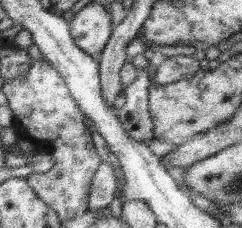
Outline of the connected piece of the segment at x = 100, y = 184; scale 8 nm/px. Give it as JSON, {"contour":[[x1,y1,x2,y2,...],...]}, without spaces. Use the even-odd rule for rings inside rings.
{"contour":[[101,162,92,179,89,192,89,210,98,212,98,210,108,208,115,197,116,186,118,186,118,182,113,166]]}

